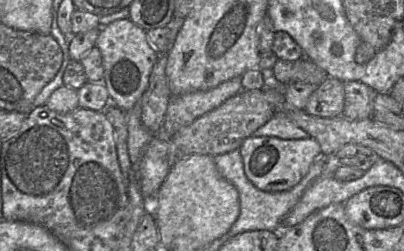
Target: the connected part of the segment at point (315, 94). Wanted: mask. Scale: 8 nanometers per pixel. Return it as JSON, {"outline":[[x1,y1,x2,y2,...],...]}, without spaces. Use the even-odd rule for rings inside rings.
{"outline":[[327,76,310,94,304,111,318,117,335,117,343,114,343,82]]}

